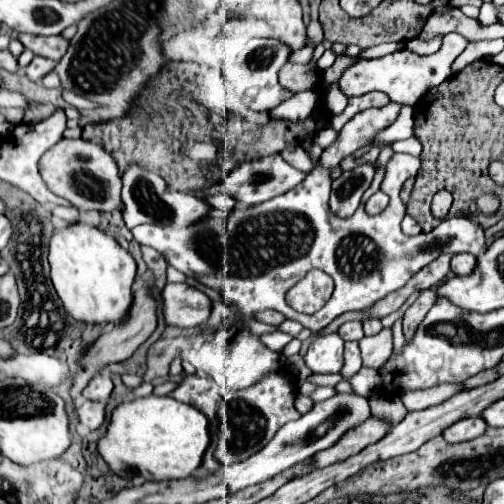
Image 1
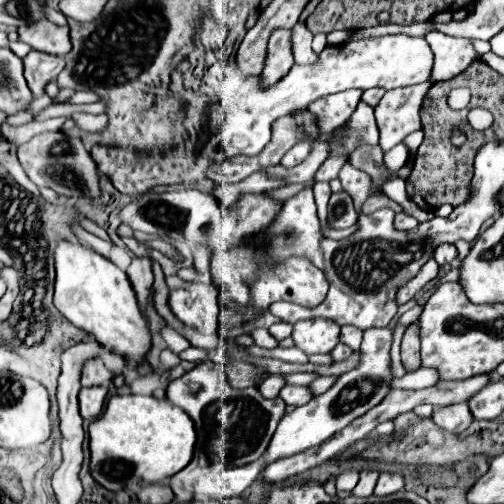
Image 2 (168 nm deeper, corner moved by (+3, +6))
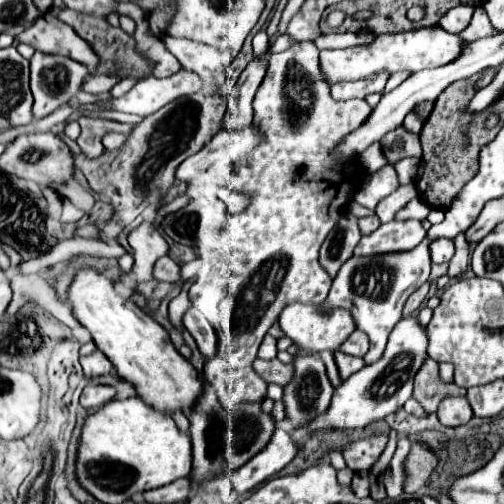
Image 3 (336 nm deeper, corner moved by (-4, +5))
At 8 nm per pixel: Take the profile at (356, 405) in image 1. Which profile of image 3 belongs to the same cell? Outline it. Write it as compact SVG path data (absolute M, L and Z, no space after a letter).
M403 318L389 334L389 342L383 356L377 362L363 366L349 378L341 380L341 384L333 392L329 408L323 414L309 420L303 428L299 428L297 436L313 436L317 432L329 430L365 428L367 424L397 412L411 398L413 376L415 370L419 370L419 364L423 364L423 358L427 358L425 328L417 324L417 318Z

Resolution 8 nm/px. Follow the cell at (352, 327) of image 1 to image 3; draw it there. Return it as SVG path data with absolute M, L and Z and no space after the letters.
M355 330L341 346L341 350L345 354L351 354L351 356L365 356L365 352L369 350L369 338L367 334L363 334L361 330Z

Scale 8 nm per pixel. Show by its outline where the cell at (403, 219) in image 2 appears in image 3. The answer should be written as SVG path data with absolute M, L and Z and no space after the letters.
M391 220L381 224L375 232L363 236L355 246L355 254L383 254L395 250L411 250L423 240L425 228L419 220L405 220L397 222Z

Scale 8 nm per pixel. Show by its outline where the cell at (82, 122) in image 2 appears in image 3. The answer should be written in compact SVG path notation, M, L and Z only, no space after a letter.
M109 132L109 134L105 134L103 136L103 146L107 148L107 150L113 150L113 148L119 148L119 146L123 146L123 142L125 142L125 136L123 134L119 134L119 132Z

